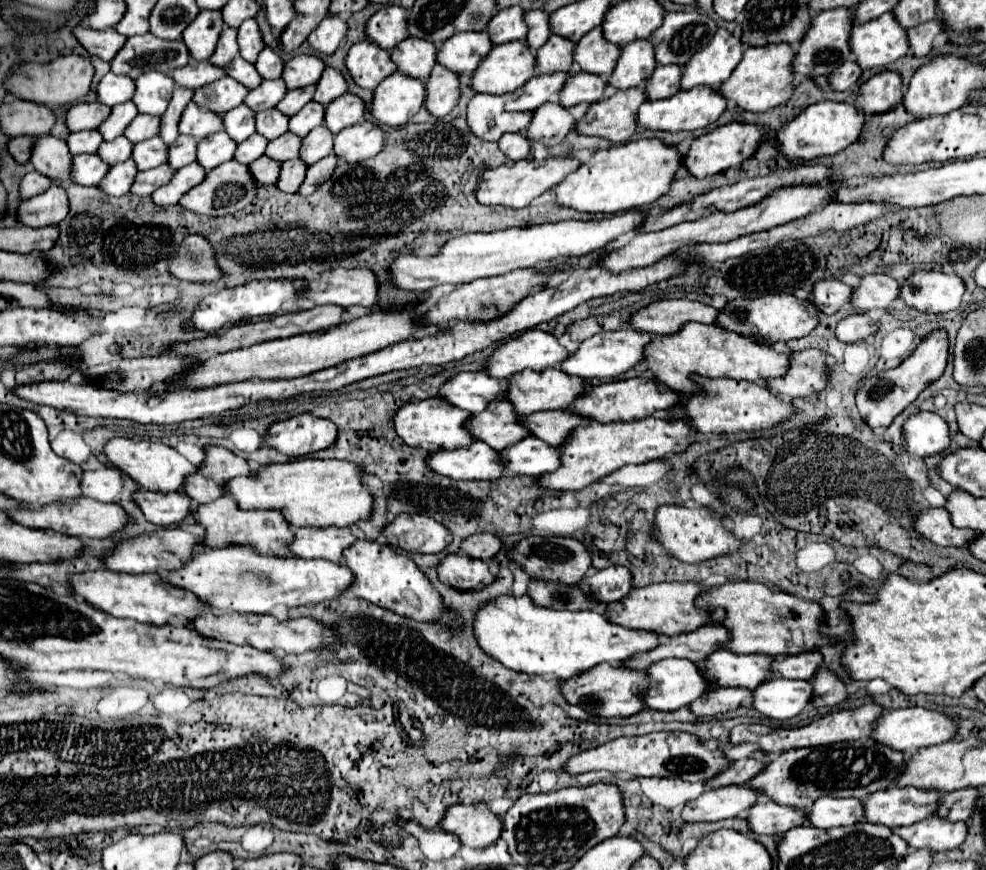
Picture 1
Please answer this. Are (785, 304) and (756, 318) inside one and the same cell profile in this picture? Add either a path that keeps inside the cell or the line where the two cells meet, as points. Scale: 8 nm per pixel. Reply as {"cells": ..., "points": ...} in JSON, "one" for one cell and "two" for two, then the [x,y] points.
{"cells":"one","points":[[760,322]]}

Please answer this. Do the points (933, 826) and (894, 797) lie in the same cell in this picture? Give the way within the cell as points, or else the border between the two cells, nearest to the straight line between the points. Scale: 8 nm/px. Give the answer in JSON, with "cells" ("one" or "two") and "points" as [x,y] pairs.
{"cells":"two","points":[[894,830],[898,827],[913,825],[918,821],[923,821],[924,819],[927,819],[928,817],[937,814]]}

